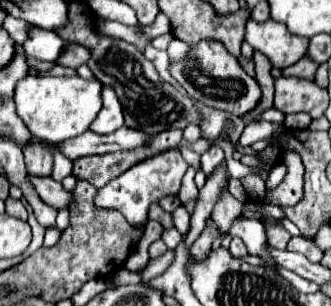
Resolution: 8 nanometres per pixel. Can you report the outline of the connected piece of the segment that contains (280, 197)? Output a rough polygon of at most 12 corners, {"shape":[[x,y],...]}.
{"shape":[[286,151],[288,173],[266,201],[278,207],[302,199],[304,167],[300,155]]}

